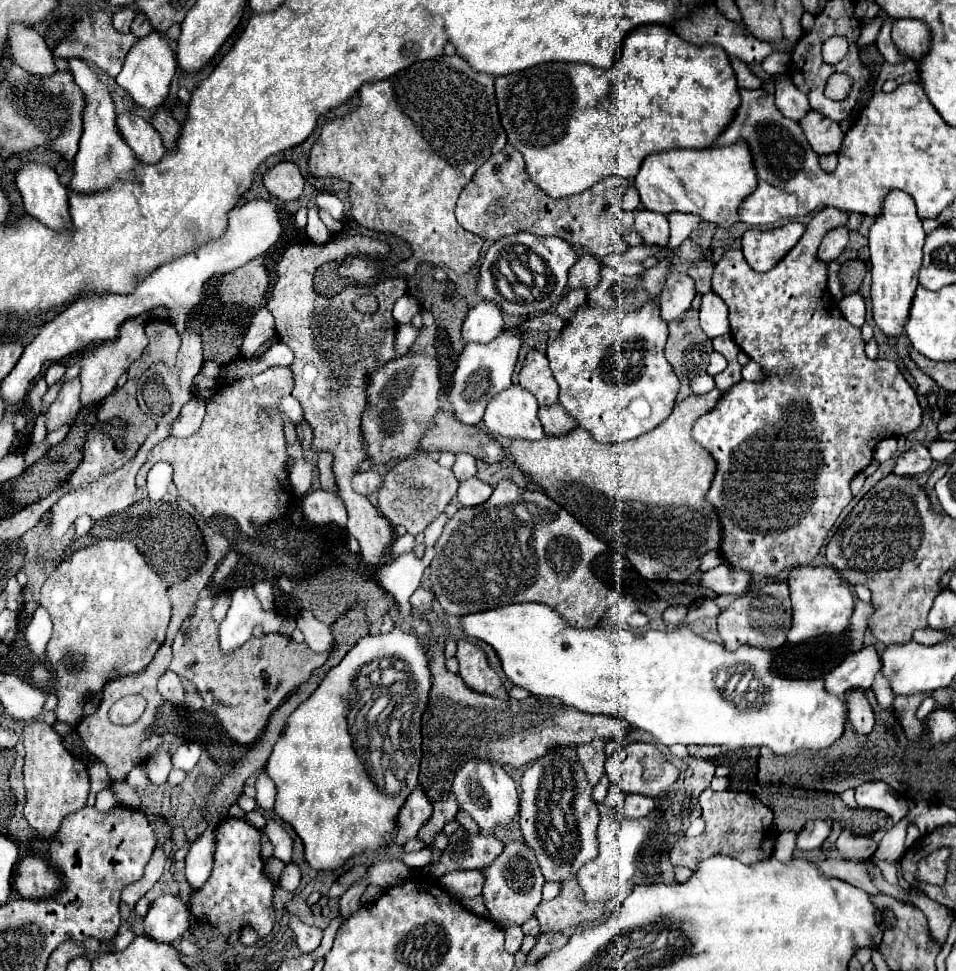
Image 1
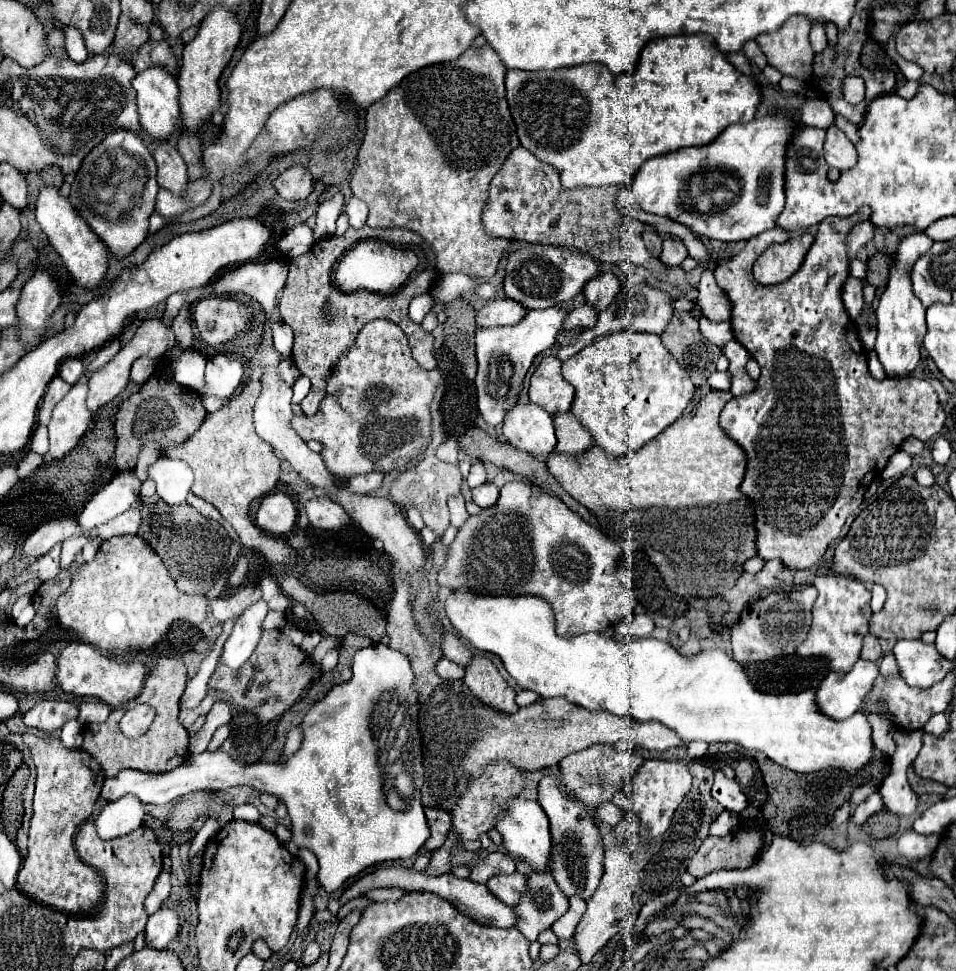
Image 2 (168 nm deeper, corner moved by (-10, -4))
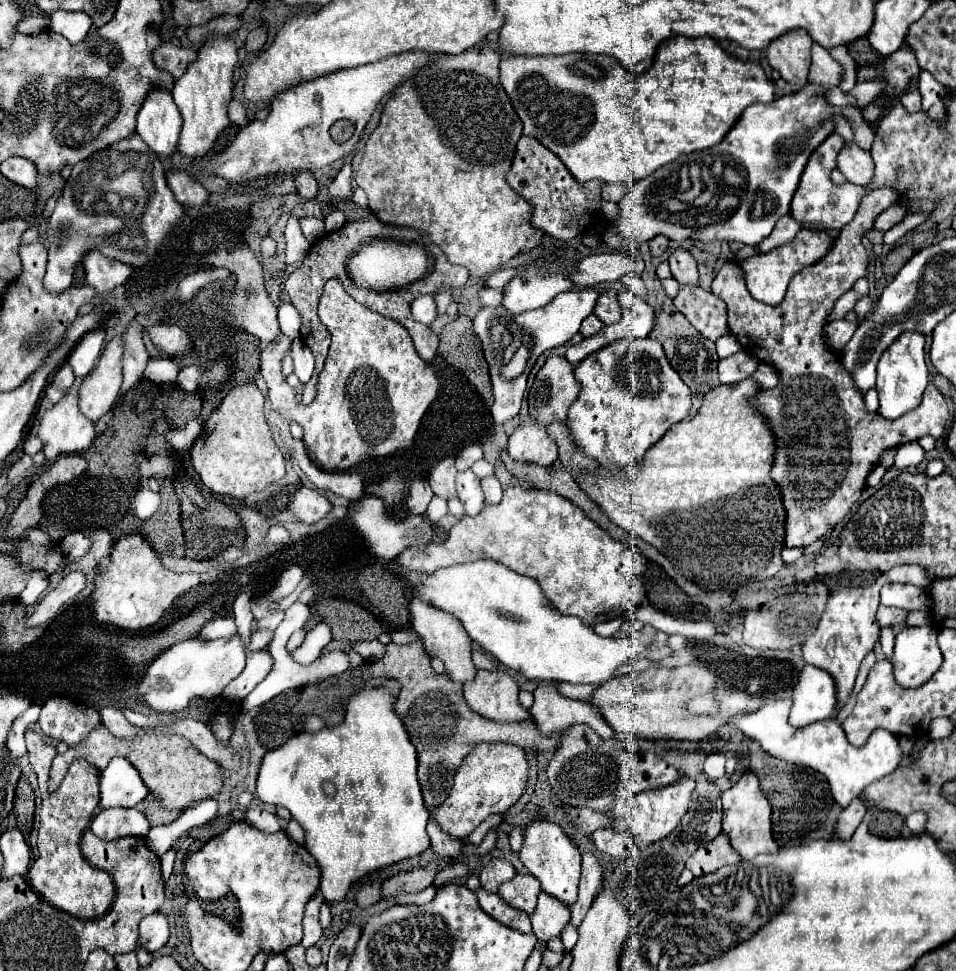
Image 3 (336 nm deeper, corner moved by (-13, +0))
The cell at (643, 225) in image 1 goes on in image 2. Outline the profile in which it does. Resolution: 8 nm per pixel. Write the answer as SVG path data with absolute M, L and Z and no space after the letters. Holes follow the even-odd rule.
M666 236L662 240L662 254L660 254L660 260L668 266L680 266L680 262L688 256L688 250L684 246L684 242L678 242L676 238L672 236Z

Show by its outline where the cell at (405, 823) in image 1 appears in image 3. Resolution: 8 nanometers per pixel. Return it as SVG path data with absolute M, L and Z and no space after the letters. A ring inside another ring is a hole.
M429 820L429 824L427 824L427 834L431 838L431 848L437 854L437 858L453 860L463 852L463 842L455 840L449 834L443 834L443 830L439 826L435 826L433 820Z

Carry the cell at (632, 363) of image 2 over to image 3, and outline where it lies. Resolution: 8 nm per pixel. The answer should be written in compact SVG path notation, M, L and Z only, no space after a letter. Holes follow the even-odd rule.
M623 338L613 342L599 352L593 352L589 358L575 366L575 378L581 382L581 392L571 404L567 414L567 428L573 442L593 460L597 460L613 476L625 474L629 466L639 464L645 452L655 446L663 434L677 422L685 420L691 410L691 392L681 382L679 374L667 364L667 358L661 350L661 344L653 338Z

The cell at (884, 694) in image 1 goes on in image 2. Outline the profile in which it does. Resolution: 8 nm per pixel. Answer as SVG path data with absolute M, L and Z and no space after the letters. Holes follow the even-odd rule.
M890 652L890 654L886 654L886 656L882 658L882 662L880 662L880 672L882 672L882 674L888 674L888 678L892 678L892 676L900 676L900 674L898 674L898 666L896 666L896 660L894 660L892 652Z

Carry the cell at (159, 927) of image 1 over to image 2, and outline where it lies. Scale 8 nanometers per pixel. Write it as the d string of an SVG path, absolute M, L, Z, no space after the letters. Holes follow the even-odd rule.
M160 908L156 914L148 918L146 924L146 946L154 946L156 950L164 950L166 944L170 944L180 928L178 912L172 908Z

